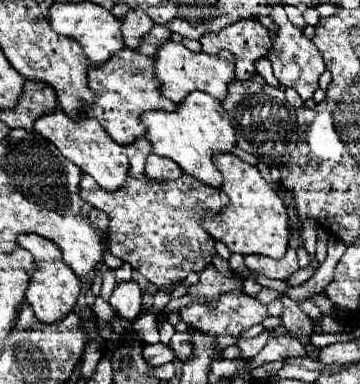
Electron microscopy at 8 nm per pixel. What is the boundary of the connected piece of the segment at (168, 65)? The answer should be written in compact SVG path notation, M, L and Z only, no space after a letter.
M168 40L158 46L156 80L160 82L160 94L172 102L182 102L192 90L200 90L222 100L226 96L226 86L234 80L234 56L228 50L222 50L220 56L208 56L192 52L180 42Z

